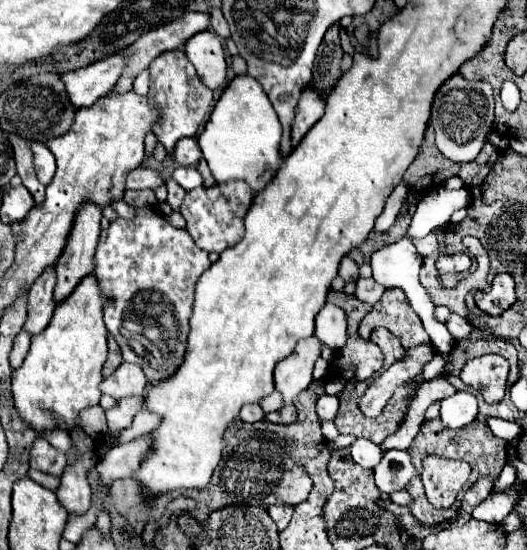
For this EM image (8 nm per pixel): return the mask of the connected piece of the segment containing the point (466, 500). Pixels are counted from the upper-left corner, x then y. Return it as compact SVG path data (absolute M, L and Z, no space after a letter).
M481 477L479 481L473 483L468 491L465 491L463 501L461 501L461 511L459 511L459 515L464 515L461 520L465 519L466 523L469 521L471 509L475 507L473 502L481 503L491 493L491 489L493 489L493 479L491 477Z

